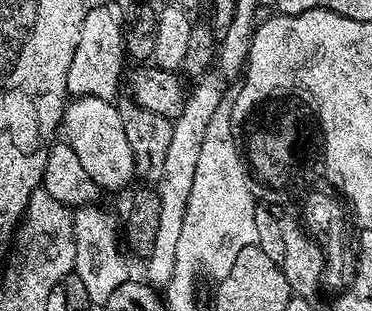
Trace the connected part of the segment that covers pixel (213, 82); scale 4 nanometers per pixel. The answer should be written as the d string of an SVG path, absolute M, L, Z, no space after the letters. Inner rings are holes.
M212 72L203 76L194 88L190 88L180 117L173 121L171 144L167 146L167 160L163 162L163 175L159 175L159 179L155 182L155 188L159 194L159 231L155 235L157 253L151 251L146 264L149 266L145 269L146 275L144 274L153 283L157 283L160 277L160 281L168 279L172 274L173 261L176 259L176 243L180 238L183 219L185 219L205 131L210 126L215 111L225 99L223 91L226 82L218 72Z

